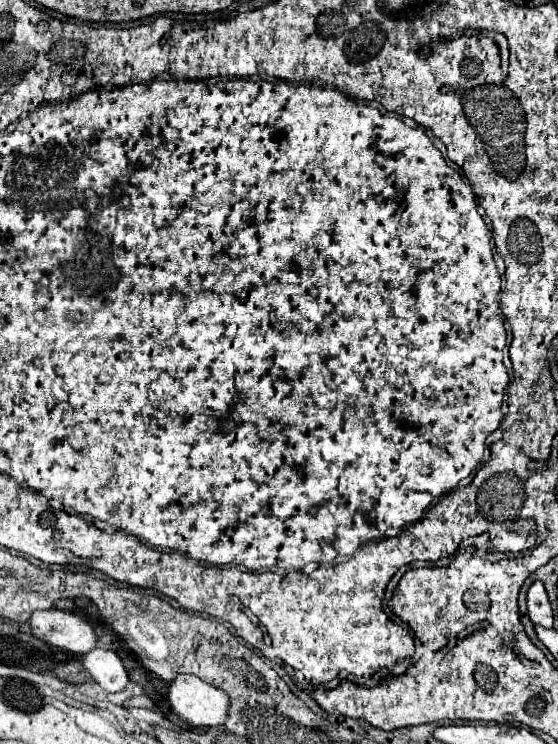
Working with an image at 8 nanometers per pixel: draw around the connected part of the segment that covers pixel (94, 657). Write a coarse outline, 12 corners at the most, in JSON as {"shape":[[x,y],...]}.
{"shape":[[97,647],[83,665],[107,693],[129,683],[115,651]]}

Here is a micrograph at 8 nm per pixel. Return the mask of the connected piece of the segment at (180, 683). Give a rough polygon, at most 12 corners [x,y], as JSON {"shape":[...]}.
{"shape":[[177,675],[169,703],[193,727],[219,727],[229,695]]}

